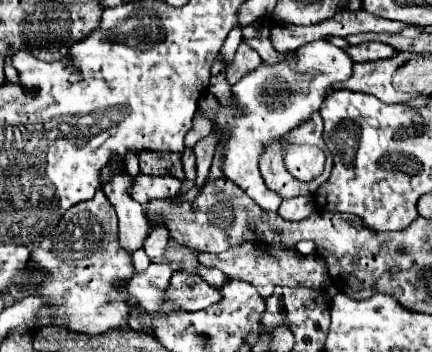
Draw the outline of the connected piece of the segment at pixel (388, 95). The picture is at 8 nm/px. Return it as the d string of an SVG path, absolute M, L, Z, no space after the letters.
M397 52L387 60L377 60L377 62L363 62L363 64L355 64L353 66L353 76L339 84L339 88L349 88L353 92L365 92L371 94L387 104L397 104L397 102L407 102L411 98L411 94L399 92L393 88L391 78L395 74L395 70L405 64L407 60L411 60L413 54L409 52Z

